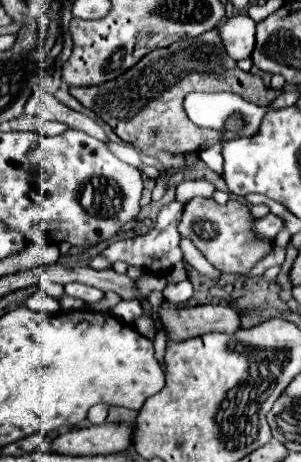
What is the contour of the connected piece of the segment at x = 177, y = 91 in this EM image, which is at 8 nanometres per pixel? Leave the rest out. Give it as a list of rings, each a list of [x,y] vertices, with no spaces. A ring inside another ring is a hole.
[[[218,29],[206,31],[186,45],[172,45],[166,49],[150,51],[130,71],[98,87],[70,87],[70,93],[86,107],[106,121],[114,133],[136,145],[146,155],[156,155],[160,149],[170,153],[200,153],[220,141],[220,131],[202,129],[190,123],[182,101],[190,91],[232,91],[256,105],[270,105],[284,89],[266,87],[264,81],[242,71],[236,61],[226,53]]]

